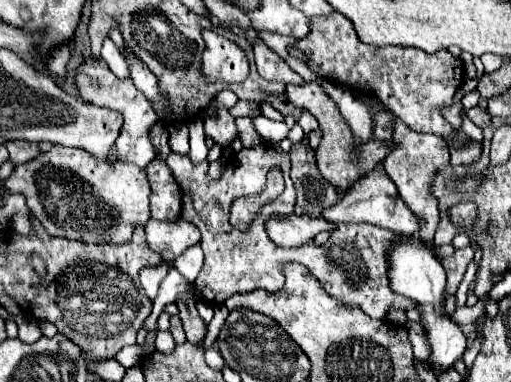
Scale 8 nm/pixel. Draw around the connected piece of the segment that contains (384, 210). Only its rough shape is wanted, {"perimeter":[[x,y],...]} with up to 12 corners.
{"perimeter":[[379,163],[339,203],[331,223],[373,223],[399,235],[419,231]]}

